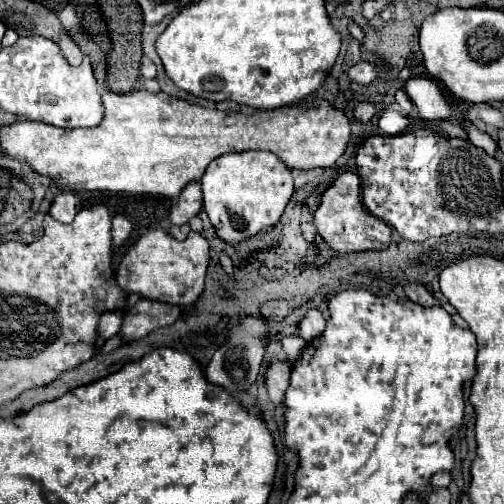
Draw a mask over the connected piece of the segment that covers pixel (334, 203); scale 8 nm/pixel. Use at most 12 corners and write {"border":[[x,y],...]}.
{"border":[[341,173],[313,213],[337,253],[385,249],[391,227],[361,201]]}

